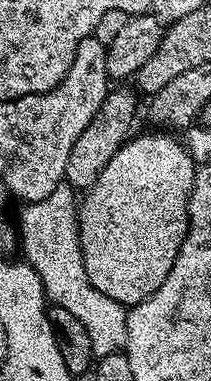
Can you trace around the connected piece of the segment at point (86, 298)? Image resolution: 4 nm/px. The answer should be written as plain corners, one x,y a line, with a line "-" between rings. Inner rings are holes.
60,184
43,200
26,203
17,217
17,242
27,265
37,272
48,303
65,308
65,312
77,316
77,320
85,324
95,358
101,359
126,347
129,310
117,300
109,300
105,292
97,292
97,288
89,284
89,276
85,276
79,239
79,207
76,191
66,184

